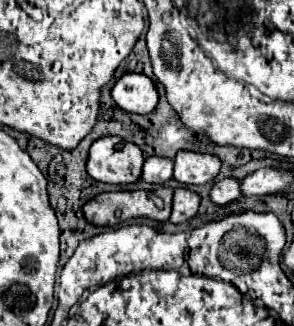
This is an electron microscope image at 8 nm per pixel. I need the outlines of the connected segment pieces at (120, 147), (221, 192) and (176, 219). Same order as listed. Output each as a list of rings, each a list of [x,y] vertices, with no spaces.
[[[120,136],[98,138],[90,146],[86,170],[94,180],[108,184],[134,184],[142,176],[144,152]]]
[[[232,176],[216,182],[212,192],[210,192],[212,202],[218,204],[218,206],[224,206],[232,200],[238,200],[240,196],[242,196],[242,182],[238,178],[232,178]]]
[[[178,188],[174,192],[170,222],[174,222],[174,224],[186,222],[198,214],[198,208],[200,208],[200,194],[196,194],[188,188]]]

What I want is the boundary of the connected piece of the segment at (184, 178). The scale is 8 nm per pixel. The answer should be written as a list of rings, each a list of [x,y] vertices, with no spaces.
[[[180,150],[174,158],[174,180],[182,184],[208,184],[222,168],[222,160],[212,154]]]

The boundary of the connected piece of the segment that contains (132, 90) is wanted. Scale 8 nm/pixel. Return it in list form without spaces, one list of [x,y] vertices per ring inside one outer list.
[[[124,74],[112,88],[114,102],[134,114],[150,114],[158,106],[158,90],[144,74]]]

